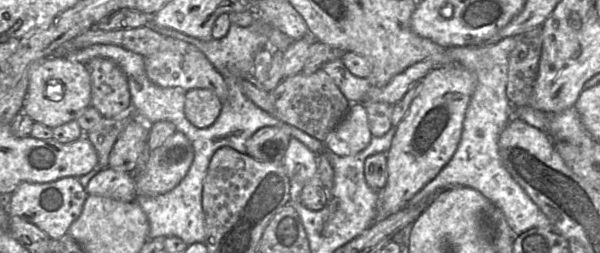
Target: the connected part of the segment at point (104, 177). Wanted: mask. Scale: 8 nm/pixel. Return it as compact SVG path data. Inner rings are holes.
M110 167L102 169L89 181L86 192L123 202L135 201L137 197L134 175Z

